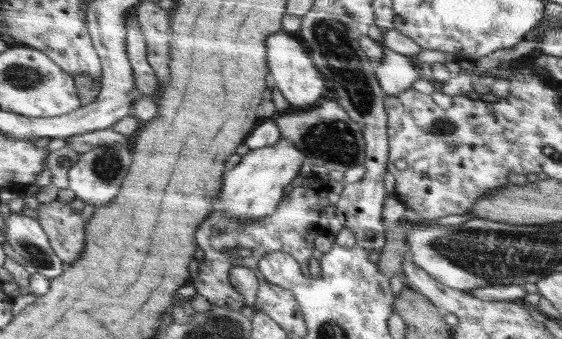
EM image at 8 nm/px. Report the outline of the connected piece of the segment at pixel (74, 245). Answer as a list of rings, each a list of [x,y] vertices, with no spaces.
[[[58,200],[34,203],[31,212],[42,225],[55,255],[67,265],[76,262],[85,243],[85,219],[81,213]]]

